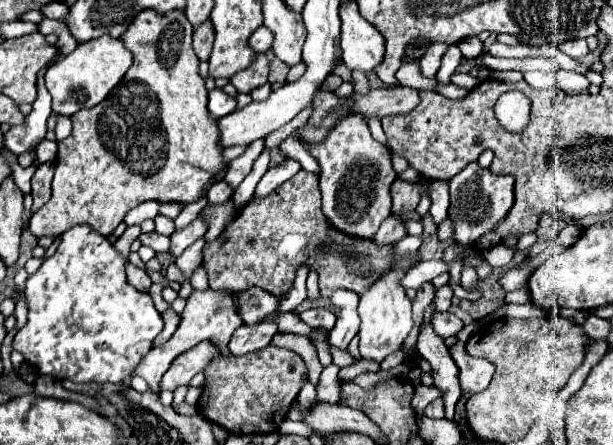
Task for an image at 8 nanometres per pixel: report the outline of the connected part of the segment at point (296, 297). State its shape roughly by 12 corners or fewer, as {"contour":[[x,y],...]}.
{"contour":[[298,269],[294,291],[280,299],[280,313],[296,309],[306,299],[308,269]]}

